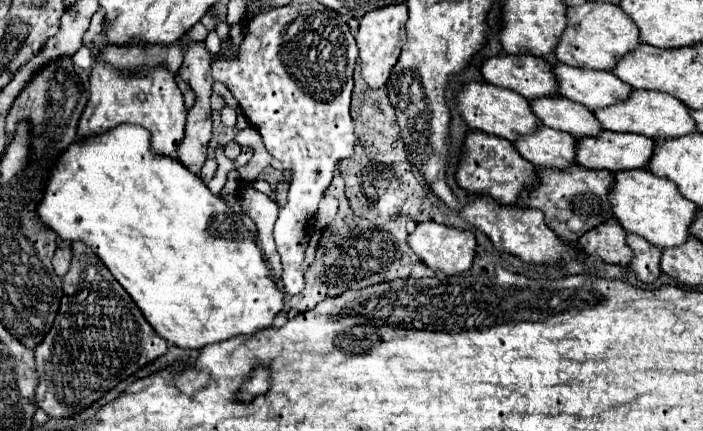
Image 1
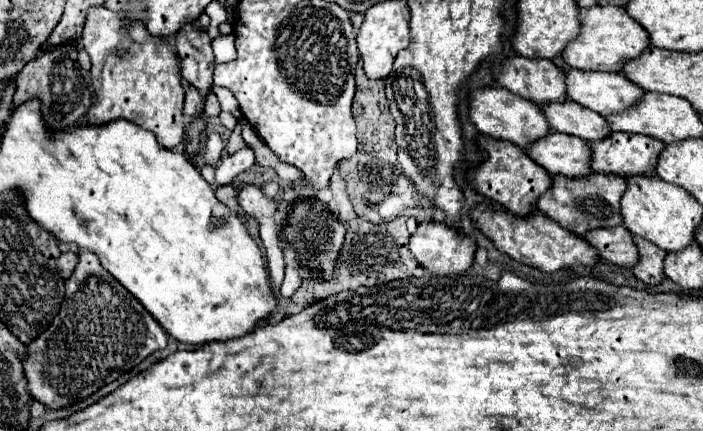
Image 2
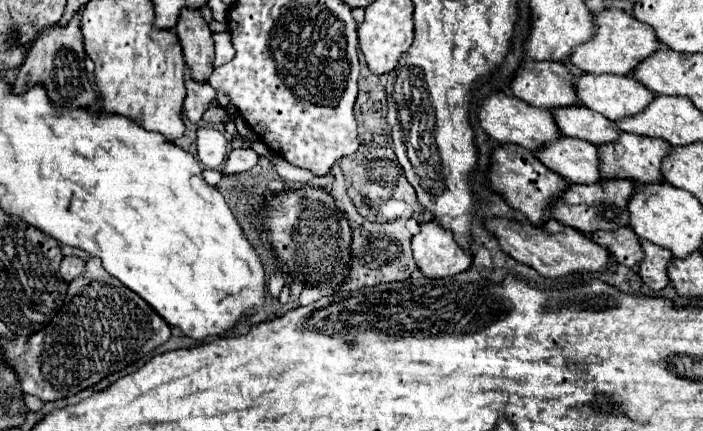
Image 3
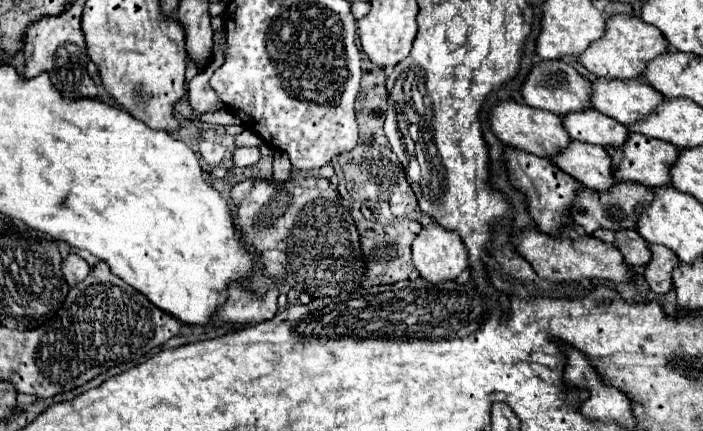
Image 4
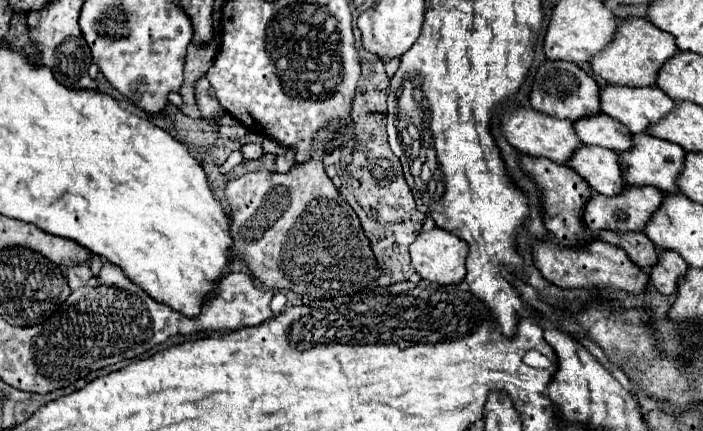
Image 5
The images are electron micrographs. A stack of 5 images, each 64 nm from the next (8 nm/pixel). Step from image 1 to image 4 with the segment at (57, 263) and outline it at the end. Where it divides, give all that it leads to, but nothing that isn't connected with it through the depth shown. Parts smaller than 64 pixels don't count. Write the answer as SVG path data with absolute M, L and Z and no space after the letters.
M70 254L62 262L62 274L70 286L76 286L78 282L82 282L90 274L90 270L92 268L88 266L88 262L78 254Z

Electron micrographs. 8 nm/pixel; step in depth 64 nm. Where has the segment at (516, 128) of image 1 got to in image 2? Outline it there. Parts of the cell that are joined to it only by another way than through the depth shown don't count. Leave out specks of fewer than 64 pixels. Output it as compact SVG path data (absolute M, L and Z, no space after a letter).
M506 88L476 90L470 100L470 120L482 134L496 140L508 140L512 144L518 144L520 148L528 148L528 144L550 134L550 126L544 112L536 104L508 92Z

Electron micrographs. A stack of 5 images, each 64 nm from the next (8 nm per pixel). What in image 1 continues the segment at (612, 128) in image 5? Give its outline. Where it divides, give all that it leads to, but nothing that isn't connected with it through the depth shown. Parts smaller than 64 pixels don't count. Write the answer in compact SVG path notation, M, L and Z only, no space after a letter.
M554 96L530 102L534 114L542 120L544 126L568 132L576 138L598 136L602 132L602 124L594 116L592 110L578 102L570 102L568 98Z

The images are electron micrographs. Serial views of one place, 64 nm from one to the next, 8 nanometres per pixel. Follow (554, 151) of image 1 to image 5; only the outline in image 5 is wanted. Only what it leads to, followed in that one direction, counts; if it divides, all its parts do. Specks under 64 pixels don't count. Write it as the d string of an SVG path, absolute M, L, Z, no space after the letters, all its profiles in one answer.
M584 146L580 152L576 152L572 164L568 166L584 176L584 180L588 180L592 190L598 194L618 196L626 188L618 154L612 150L600 146Z

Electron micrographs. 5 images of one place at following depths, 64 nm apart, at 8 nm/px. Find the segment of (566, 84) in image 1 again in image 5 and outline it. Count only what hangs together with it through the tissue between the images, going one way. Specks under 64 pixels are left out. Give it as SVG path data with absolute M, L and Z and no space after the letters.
M606 86L602 92L602 112L622 122L632 134L648 132L652 124L666 118L674 108L676 100L660 92L656 86L648 88L624 88Z

